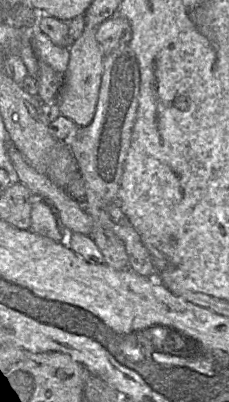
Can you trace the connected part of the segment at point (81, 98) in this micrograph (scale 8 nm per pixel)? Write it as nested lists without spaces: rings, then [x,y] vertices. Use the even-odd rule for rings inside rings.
[[[84,24],[82,34],[70,46],[69,64],[58,98],[60,115],[71,119],[78,127],[84,127],[91,123],[98,101],[103,73],[103,52],[96,39],[96,31],[97,27],[88,27]]]

